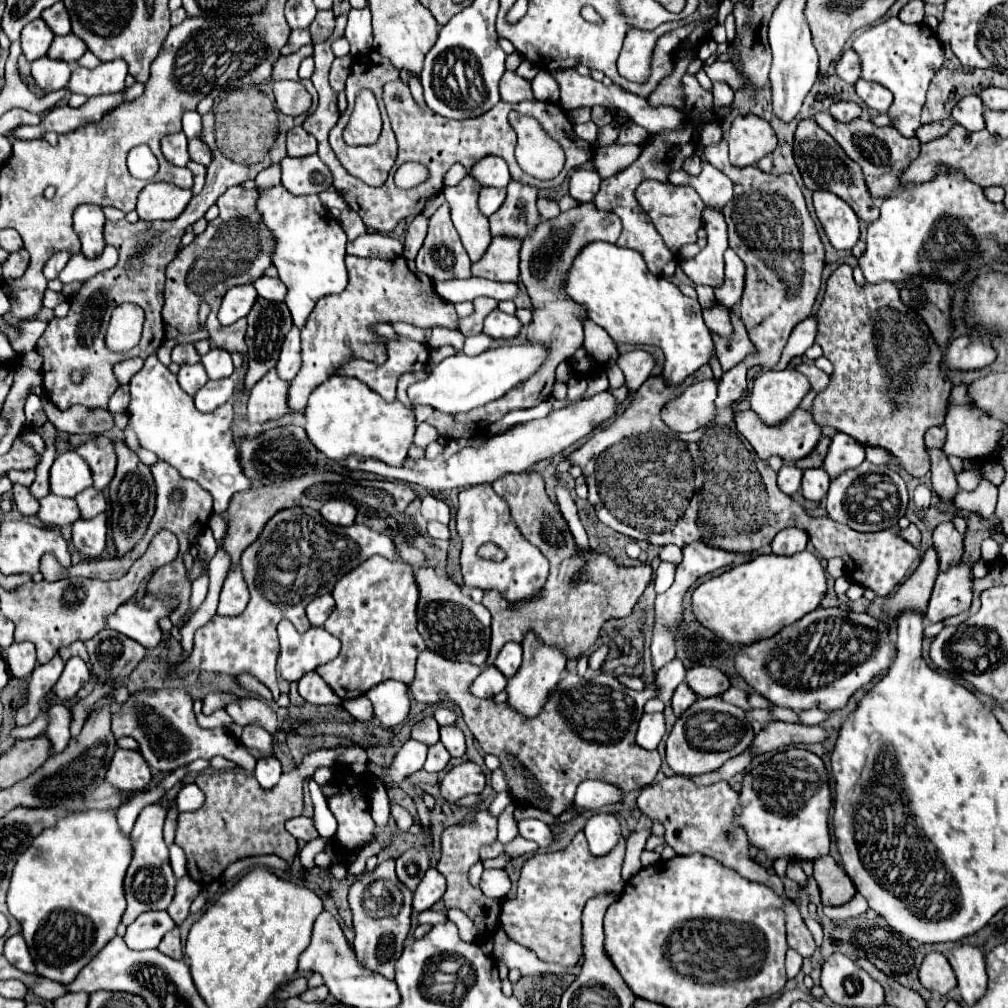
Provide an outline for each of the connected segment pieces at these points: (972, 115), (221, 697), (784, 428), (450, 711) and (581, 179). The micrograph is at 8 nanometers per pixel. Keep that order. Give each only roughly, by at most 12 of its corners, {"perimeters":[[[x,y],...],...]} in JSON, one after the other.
{"perimeters":[[[965,96],[953,108],[953,120],[975,132],[983,130],[983,102]],[[209,694],[203,714],[211,714],[229,704],[229,694]],[[753,410],[737,412],[737,430],[757,456],[785,462],[807,456],[821,438],[809,410],[775,426]],[[453,706],[435,710],[439,726],[455,724],[457,712]],[[575,170],[569,194],[577,202],[591,202],[599,192],[597,170]]]}

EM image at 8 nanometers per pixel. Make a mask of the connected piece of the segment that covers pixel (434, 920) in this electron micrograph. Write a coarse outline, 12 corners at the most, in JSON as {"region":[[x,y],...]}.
{"region":[[433,910],[421,912],[421,924],[445,924],[447,916]]}

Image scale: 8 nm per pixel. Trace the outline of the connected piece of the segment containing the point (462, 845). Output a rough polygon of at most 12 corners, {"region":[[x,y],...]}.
{"region":[[487,808],[441,838],[437,870],[447,880],[447,908],[475,922],[479,936],[497,930],[503,900],[469,884],[481,846],[495,842]]}

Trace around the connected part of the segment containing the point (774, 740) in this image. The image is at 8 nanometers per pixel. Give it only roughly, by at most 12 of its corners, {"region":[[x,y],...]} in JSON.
{"region":[[769,722],[751,744],[759,756],[791,744],[823,742],[821,726]]}

